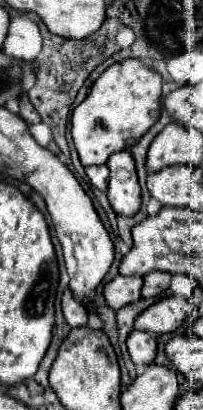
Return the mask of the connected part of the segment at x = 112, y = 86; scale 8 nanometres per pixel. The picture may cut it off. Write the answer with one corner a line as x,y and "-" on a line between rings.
124,59
124,65
114,63
112,67
108,67
98,77
98,81
92,85
88,97
72,113
72,139
74,139
74,145
76,145
76,151
80,155
82,165
84,167
102,165
108,161
108,157
114,151
136,145
140,141
140,137
158,121
160,97
162,97
162,77
154,69
146,67
142,61

